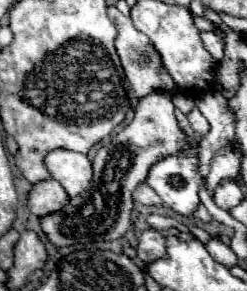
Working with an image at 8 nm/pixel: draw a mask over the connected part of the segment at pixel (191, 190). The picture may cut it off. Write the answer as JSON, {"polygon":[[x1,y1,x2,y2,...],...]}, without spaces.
{"polygon":[[198,150,190,154,178,154,174,158,162,158,150,168,146,184,162,198,162,204,178,214,190,216,200,204,198,188,202,178,196,174]]}

